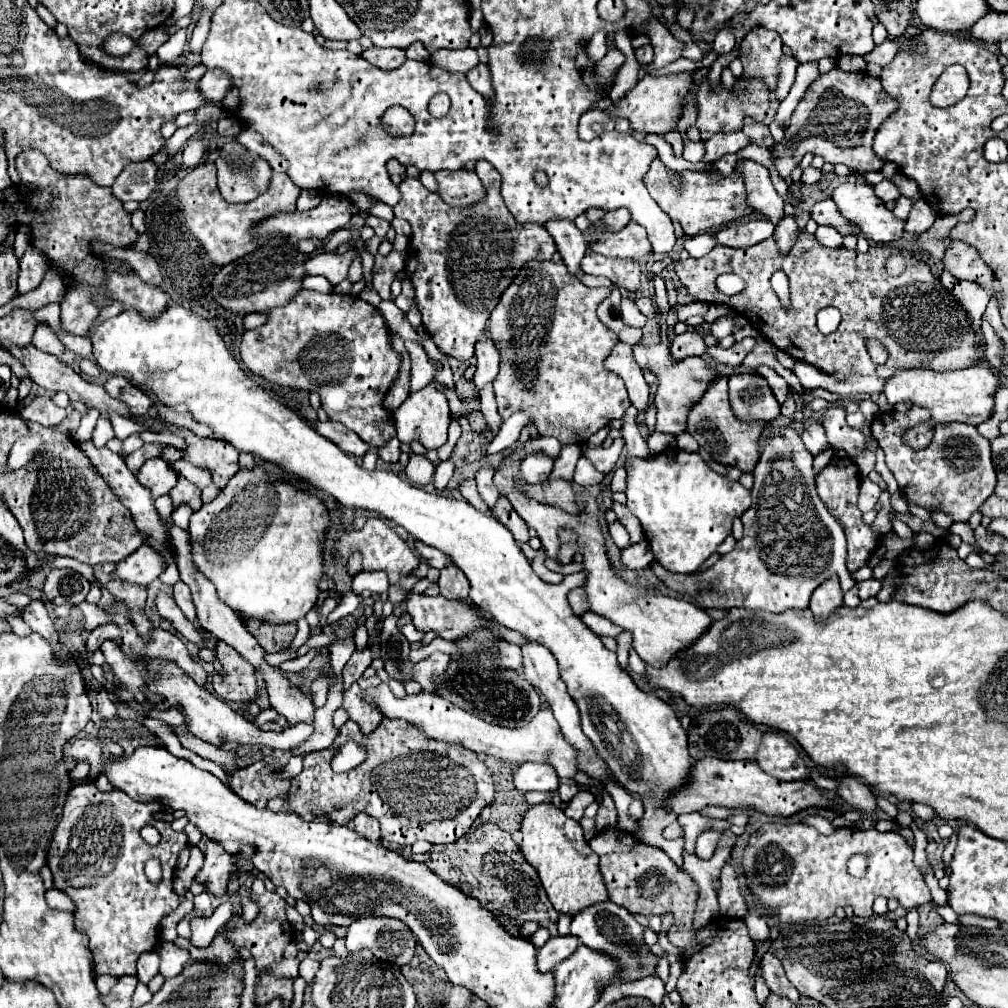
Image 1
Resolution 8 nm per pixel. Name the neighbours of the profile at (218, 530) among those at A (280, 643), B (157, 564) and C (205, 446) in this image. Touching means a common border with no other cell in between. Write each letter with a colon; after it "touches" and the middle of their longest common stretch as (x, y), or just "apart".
A: touches (268, 622)
B: apart
C: touches (230, 479)

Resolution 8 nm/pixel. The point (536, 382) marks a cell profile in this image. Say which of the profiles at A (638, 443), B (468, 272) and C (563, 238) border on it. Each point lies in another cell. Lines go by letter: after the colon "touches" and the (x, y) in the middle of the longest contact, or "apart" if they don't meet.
A: touches (626, 411)
B: touches (510, 284)
C: touches (567, 268)

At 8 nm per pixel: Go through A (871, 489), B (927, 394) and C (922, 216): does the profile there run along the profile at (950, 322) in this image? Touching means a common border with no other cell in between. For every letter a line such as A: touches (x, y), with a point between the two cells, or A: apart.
A: apart
B: touches (935, 370)
C: apart

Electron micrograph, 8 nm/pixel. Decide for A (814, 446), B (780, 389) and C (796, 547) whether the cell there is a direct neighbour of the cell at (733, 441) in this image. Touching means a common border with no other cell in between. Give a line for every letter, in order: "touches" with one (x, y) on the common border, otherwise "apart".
A: apart
B: apart
C: touches (758, 459)

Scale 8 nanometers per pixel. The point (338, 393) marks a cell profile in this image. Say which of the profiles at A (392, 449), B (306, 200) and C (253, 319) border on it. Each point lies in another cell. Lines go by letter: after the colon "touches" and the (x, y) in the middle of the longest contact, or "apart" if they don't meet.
A: touches (386, 443)
B: apart
C: touches (259, 326)

